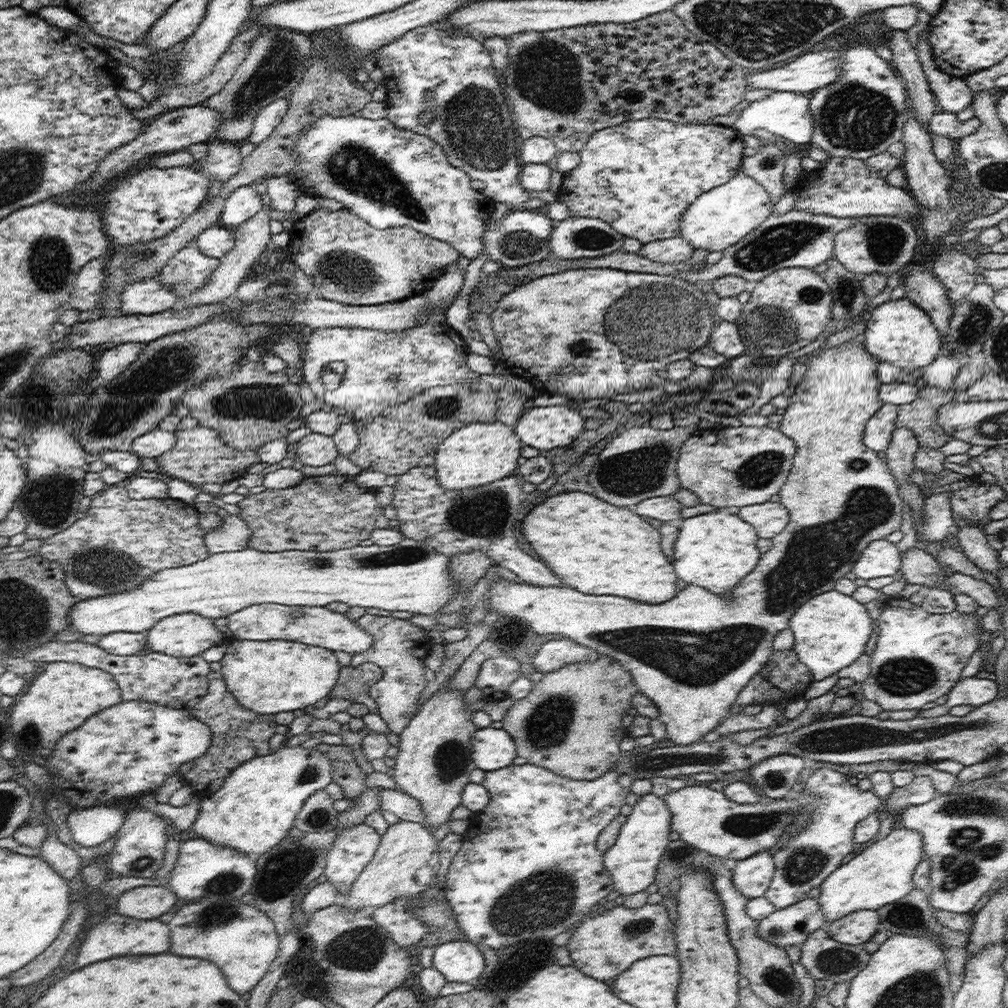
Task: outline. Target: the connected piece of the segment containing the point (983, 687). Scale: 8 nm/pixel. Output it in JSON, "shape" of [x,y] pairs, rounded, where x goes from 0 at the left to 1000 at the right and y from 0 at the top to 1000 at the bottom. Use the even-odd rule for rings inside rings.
{"shape":[[[959,672],[953,674],[939,688],[938,697],[929,699],[927,704],[913,704],[913,712],[929,712],[941,708],[945,700],[959,698],[960,700],[974,700],[990,690],[990,680],[987,674],[974,674],[974,672]]]}

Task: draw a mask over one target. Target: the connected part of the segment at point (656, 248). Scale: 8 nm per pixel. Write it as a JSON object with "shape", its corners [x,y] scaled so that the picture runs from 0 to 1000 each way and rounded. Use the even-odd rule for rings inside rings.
{"shape":[[[675,233],[666,237],[657,237],[637,243],[634,253],[649,260],[677,260],[684,258],[689,249],[682,238]]]}

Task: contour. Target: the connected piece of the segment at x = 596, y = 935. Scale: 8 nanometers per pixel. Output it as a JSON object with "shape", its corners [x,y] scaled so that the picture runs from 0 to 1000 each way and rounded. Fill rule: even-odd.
{"shape":[[[656,896],[641,897],[633,902],[611,899],[607,903],[585,907],[579,911],[564,933],[563,943],[573,962],[587,970],[603,972],[611,970],[636,950],[653,946],[671,947],[669,923],[663,904]]]}

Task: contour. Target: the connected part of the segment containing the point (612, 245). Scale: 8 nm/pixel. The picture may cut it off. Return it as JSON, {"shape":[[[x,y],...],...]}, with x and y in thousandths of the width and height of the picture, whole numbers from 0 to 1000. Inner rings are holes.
{"shape":[[[565,213],[558,219],[550,219],[549,225],[550,228],[545,236],[545,245],[549,256],[563,258],[566,256],[591,256],[618,245],[618,236],[620,234],[594,216]]]}

